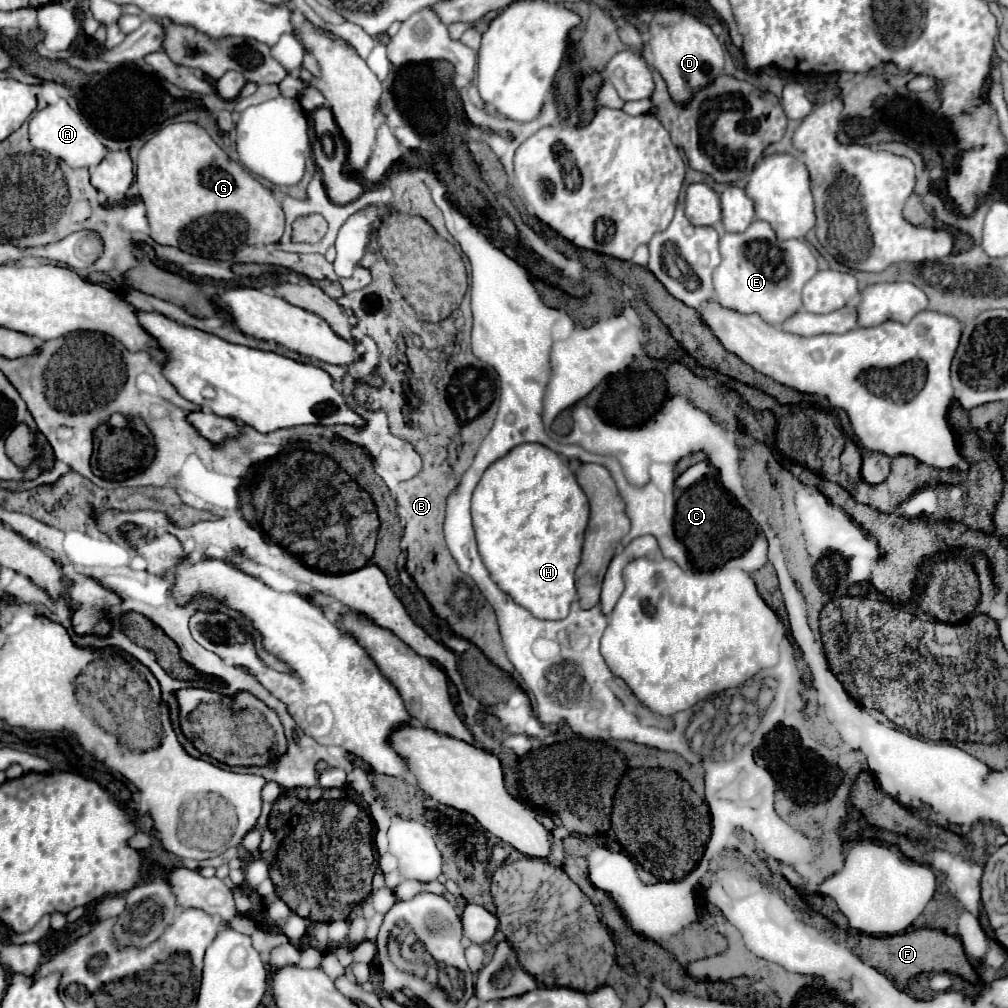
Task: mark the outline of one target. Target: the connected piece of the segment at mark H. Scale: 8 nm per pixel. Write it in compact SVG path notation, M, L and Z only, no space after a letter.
M520 444L484 472L472 496L471 515L480 556L500 590L510 594L536 618L566 618L576 598L574 572L580 564L584 530L588 526L588 498L570 466L542 444Z

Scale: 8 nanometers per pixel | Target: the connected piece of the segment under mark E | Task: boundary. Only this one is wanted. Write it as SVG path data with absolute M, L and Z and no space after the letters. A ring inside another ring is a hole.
M756 220L748 226L744 232L726 232L720 236L720 254L722 262L714 270L714 290L716 300L724 308L732 308L736 312L744 314L760 314L768 324L782 330L784 320L794 316L796 312L804 310L802 302L802 288L804 284L820 270L832 270L830 262L818 252L814 240L808 240L810 234L814 234L815 226L804 238L790 238L790 240L778 240L772 232L772 226L764 220Z

